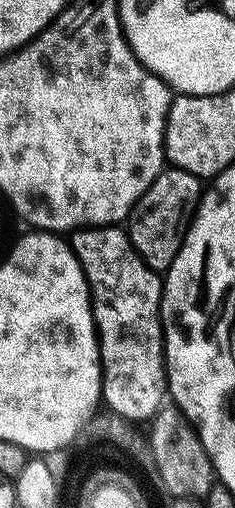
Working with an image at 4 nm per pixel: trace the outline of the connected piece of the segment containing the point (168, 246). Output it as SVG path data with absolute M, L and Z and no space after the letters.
M169 165L155 177L151 189L139 197L127 220L129 240L139 257L150 269L158 273L169 270L171 261L179 253L185 240L187 229L191 225L194 213L201 204L203 194L202 180L183 169Z

